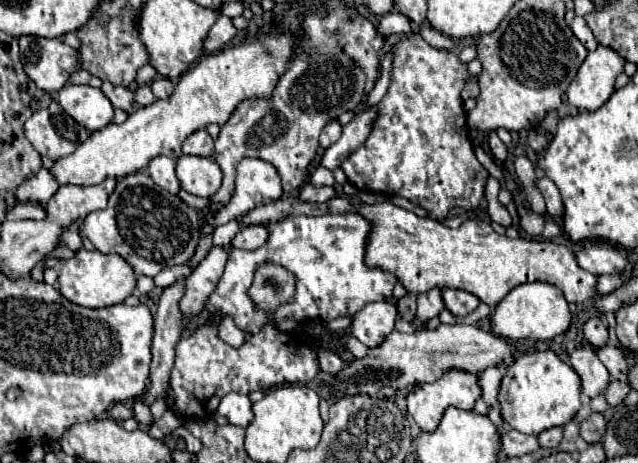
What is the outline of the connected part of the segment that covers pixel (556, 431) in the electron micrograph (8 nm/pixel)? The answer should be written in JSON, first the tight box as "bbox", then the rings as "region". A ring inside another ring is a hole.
{"bbox":[538,427,562,447],"region":[[[552,427],[538,435],[538,443],[542,447],[558,447],[560,441],[562,441],[562,427]]]}

